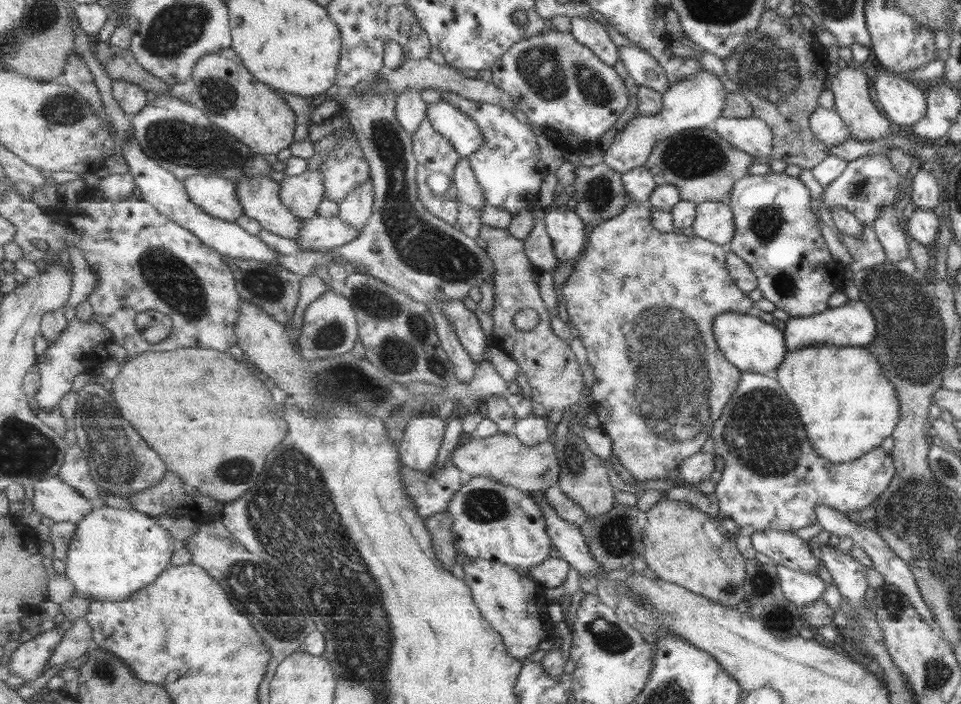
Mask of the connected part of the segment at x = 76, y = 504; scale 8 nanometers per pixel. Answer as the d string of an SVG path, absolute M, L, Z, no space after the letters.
M59 476L40 480L33 491L33 509L57 522L80 523L97 506Z

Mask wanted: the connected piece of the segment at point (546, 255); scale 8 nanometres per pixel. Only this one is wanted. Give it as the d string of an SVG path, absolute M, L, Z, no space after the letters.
M534 208L535 226L533 232L529 234L529 238L526 239L525 245L527 246L527 256L530 257L531 262L542 271L552 273L560 260L555 254L553 239L548 234L548 226L545 222L546 211L545 208Z

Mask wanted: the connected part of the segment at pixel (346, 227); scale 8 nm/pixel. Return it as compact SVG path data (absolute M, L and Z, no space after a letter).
M340 215L318 216L306 219L301 227L301 236L296 242L302 250L331 250L353 243L363 234L358 228L353 228Z

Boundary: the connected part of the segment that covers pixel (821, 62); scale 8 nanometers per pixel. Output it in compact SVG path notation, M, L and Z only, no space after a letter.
M765 8L758 28L748 32L746 40L722 61L729 80L738 86L751 106L752 117L759 118L771 130L772 150L769 158L811 170L829 153L809 129L809 114L817 108L817 100L827 78L828 52L807 32L795 15L781 17Z

